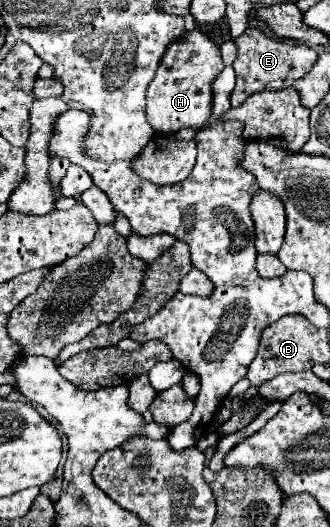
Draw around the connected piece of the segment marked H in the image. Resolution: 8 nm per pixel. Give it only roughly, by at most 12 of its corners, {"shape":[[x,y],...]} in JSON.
{"shape":[[202,30],[168,46],[146,90],[162,134],[212,116],[220,48]]}

